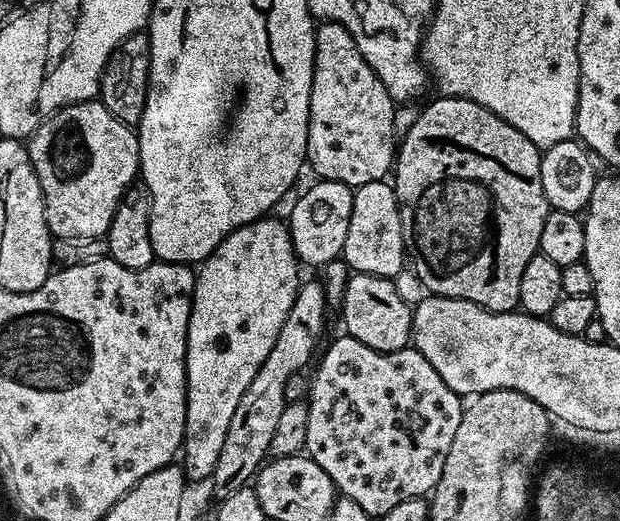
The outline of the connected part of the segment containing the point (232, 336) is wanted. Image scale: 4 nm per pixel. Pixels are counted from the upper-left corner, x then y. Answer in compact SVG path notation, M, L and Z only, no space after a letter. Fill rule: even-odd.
M268 215L258 221L234 229L228 237L198 266L195 274L195 293L191 296L191 314L187 332L187 410L185 435L181 450L181 468L188 482L206 481L212 476L225 431L232 421L233 411L241 395L265 362L273 343L280 334L281 325L293 305L295 293L301 284L301 262L295 255L291 230L286 224L274 221Z

